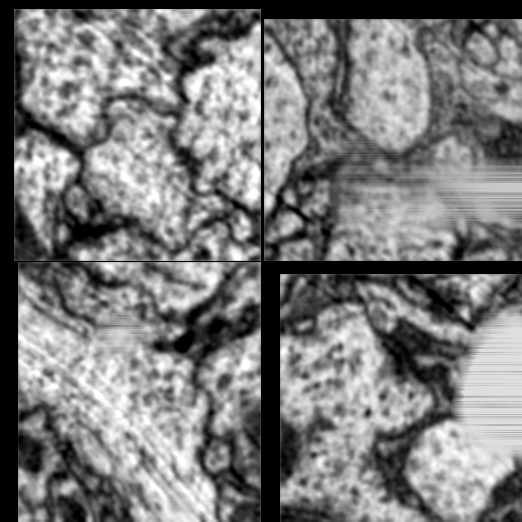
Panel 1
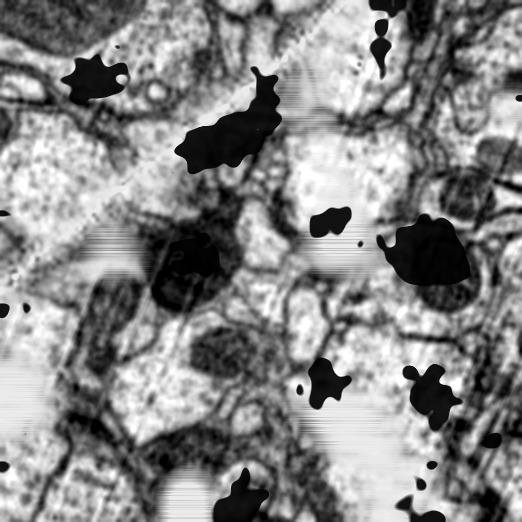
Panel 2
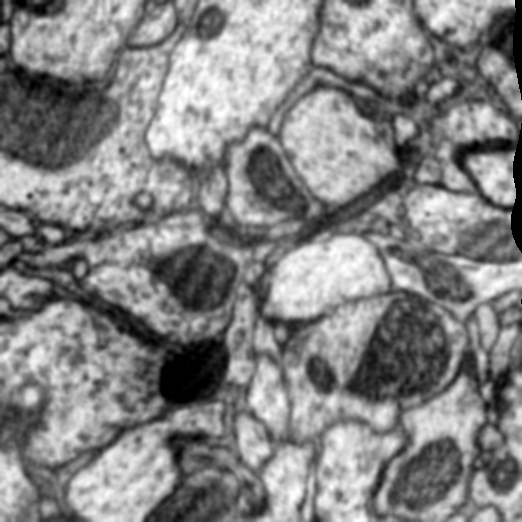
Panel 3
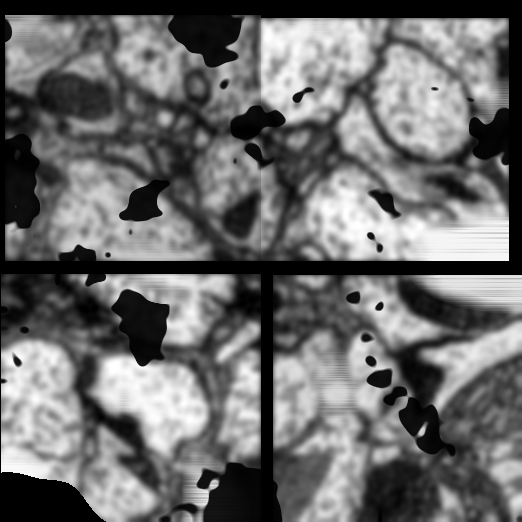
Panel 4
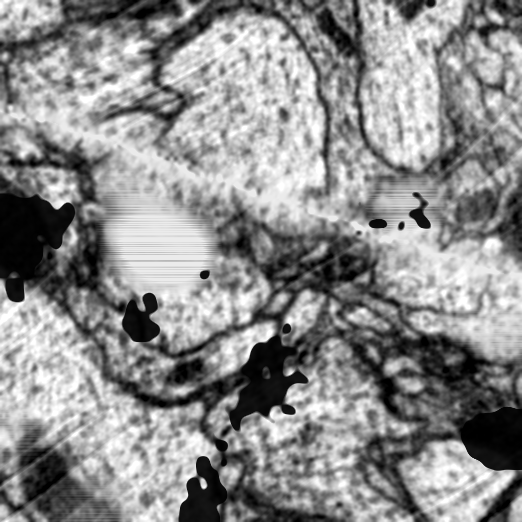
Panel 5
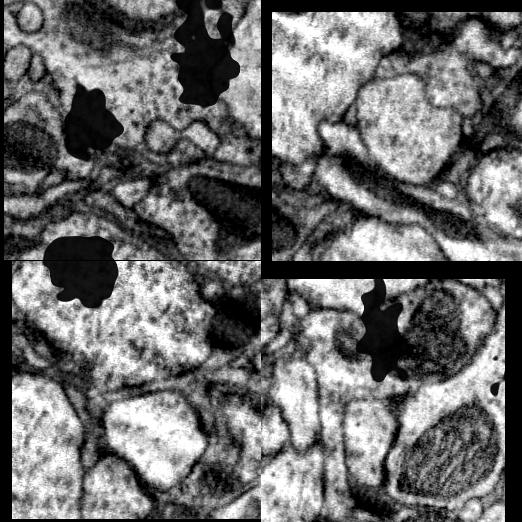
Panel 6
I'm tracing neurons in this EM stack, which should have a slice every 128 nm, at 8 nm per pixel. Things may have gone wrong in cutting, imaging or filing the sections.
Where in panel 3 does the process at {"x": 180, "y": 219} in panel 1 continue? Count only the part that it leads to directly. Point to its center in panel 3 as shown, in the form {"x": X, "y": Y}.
{"x": 336, "y": 151}

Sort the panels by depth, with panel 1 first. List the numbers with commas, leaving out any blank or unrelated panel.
1, 5, 4, 6, 3, 2

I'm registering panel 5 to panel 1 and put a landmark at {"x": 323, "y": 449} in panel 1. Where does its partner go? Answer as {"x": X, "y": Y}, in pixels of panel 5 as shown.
{"x": 321, "y": 458}

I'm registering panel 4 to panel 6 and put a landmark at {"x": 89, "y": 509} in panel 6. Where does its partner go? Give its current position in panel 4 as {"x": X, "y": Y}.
{"x": 98, "y": 447}

